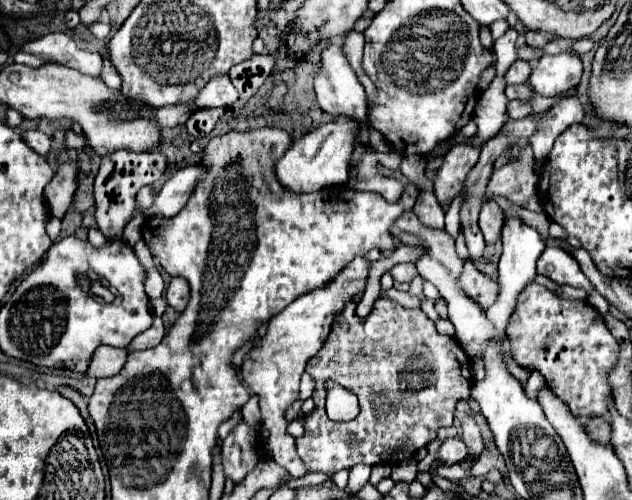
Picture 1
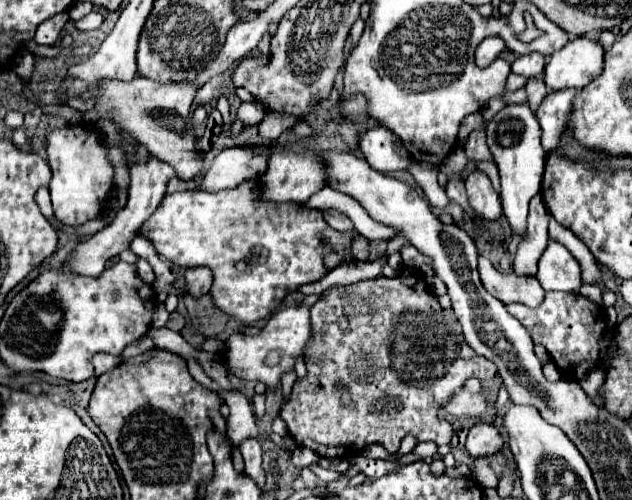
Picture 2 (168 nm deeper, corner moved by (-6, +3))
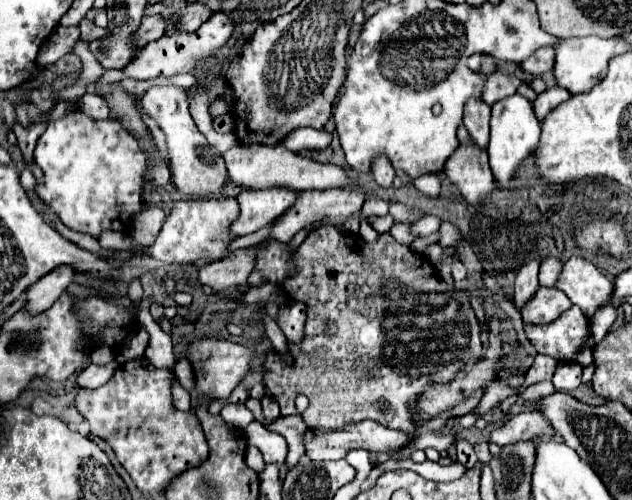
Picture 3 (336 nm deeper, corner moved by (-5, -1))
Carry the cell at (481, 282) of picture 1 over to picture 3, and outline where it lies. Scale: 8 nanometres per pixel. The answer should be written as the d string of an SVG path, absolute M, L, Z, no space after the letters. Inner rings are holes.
M539 288L531 300L525 302L523 310L521 310L521 316L525 322L533 322L533 324L545 324L553 318L557 318L557 314L561 314L565 308L569 308L571 302L569 298L553 288L553 290L547 290L547 288Z

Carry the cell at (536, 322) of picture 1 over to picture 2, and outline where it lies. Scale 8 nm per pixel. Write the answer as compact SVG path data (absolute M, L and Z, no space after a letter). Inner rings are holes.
M546 292L546 300L538 308L524 304L510 304L506 308L522 322L532 340L548 350L564 378L580 380L598 364L598 342L606 330L606 310L592 300L574 292Z

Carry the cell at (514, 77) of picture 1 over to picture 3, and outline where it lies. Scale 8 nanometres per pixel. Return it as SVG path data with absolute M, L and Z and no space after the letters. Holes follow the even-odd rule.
M549 46L541 48L533 56L529 56L527 60L521 62L521 70L531 76L545 76L553 68L553 58L555 58L553 48L549 48Z

